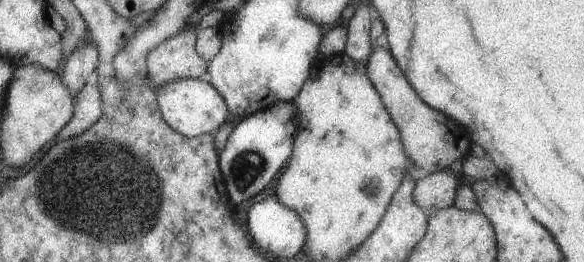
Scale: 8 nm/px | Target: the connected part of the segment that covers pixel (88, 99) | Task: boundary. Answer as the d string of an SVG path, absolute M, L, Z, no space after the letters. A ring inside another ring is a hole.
M97 83L85 84L79 92L73 95L73 109L71 119L49 140L51 145L73 136L82 134L100 118L102 105L100 89Z

